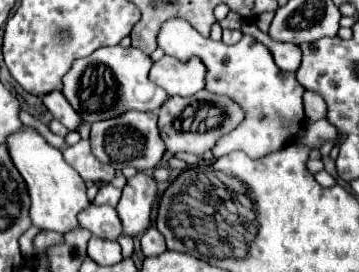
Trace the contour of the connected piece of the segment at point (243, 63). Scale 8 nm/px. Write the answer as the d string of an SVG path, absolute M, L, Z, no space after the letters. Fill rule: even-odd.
M171 18L161 26L157 34L157 46L165 54L175 56L181 62L187 62L191 56L199 58L207 68L205 90L229 96L245 112L243 122L215 142L215 158L231 154L235 150L245 152L249 158L263 158L293 142L295 134L305 126L303 86L295 80L295 74L279 70L273 62L271 52L263 44L255 42L251 36L243 36L241 42L237 42L235 46L227 46L223 42L203 38L195 32L195 28L191 28L189 22Z

